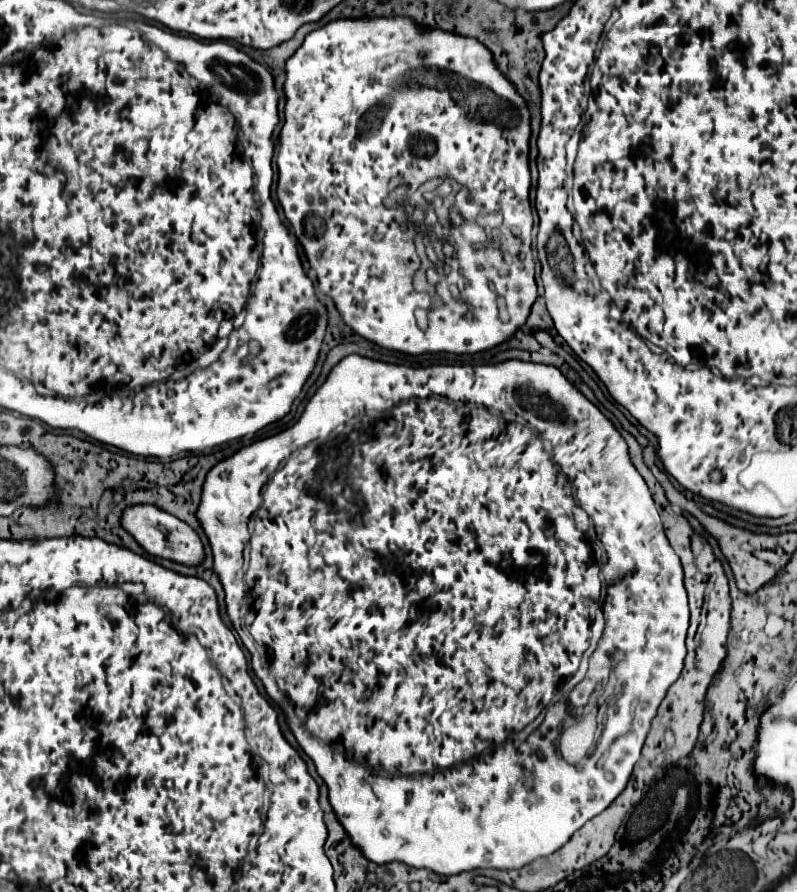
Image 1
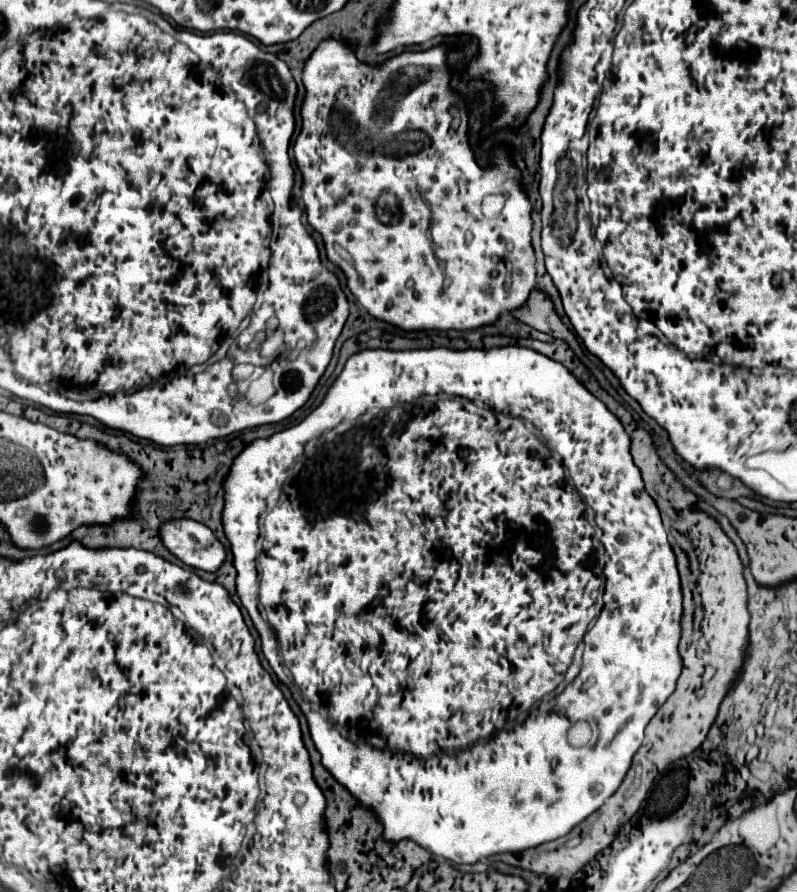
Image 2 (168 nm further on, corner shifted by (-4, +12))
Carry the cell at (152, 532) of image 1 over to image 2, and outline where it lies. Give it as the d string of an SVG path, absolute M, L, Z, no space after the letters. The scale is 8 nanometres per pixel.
M166 520L164 524L160 524L160 540L178 560L192 568L214 572L226 558L224 546L216 540L212 530L206 524L196 524L196 520Z

